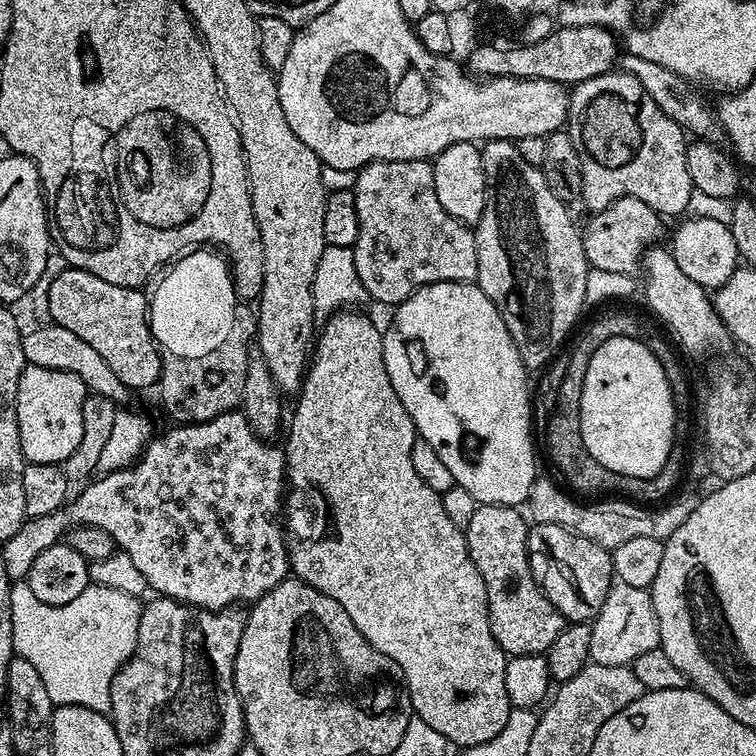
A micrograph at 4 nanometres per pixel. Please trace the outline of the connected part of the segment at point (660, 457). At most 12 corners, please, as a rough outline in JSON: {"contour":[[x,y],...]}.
{"contour":[[612,336],[582,384],[584,440],[645,480],[674,447],[677,401],[648,345]]}

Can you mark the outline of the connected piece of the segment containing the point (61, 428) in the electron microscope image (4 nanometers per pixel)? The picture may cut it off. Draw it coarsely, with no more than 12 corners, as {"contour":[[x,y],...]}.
{"contour":[[28,364],[16,413],[24,458],[63,465],[88,387]]}

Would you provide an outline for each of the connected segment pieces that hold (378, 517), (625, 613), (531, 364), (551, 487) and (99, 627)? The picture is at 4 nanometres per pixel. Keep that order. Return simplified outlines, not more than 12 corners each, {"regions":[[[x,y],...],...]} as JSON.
{"regions":[[[323,321],[284,450],[288,566],[460,750],[509,657],[410,463],[381,329]],[[613,583],[588,658],[631,666],[660,647],[651,591]],[[511,140],[480,148],[475,283],[525,368],[586,308],[569,205]],[[537,475],[535,523],[562,526],[609,550],[667,540],[701,502],[683,491],[659,506],[581,502]],[[10,594],[15,655],[53,705],[107,713],[141,597]]]}

